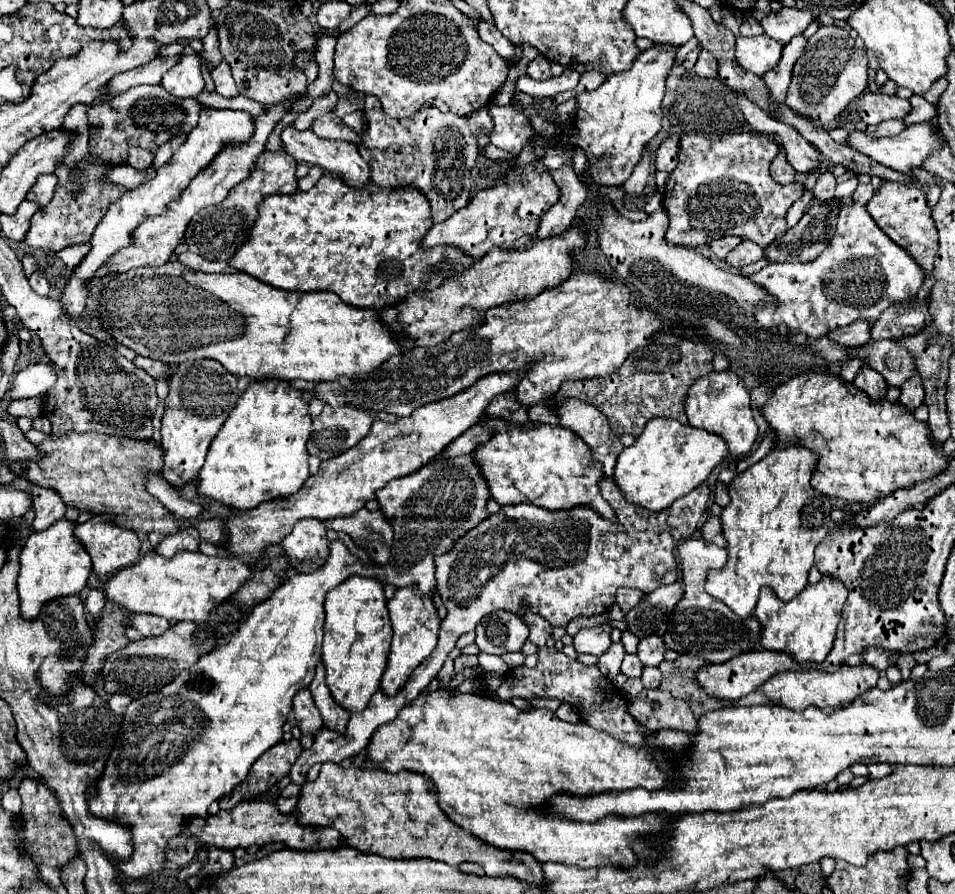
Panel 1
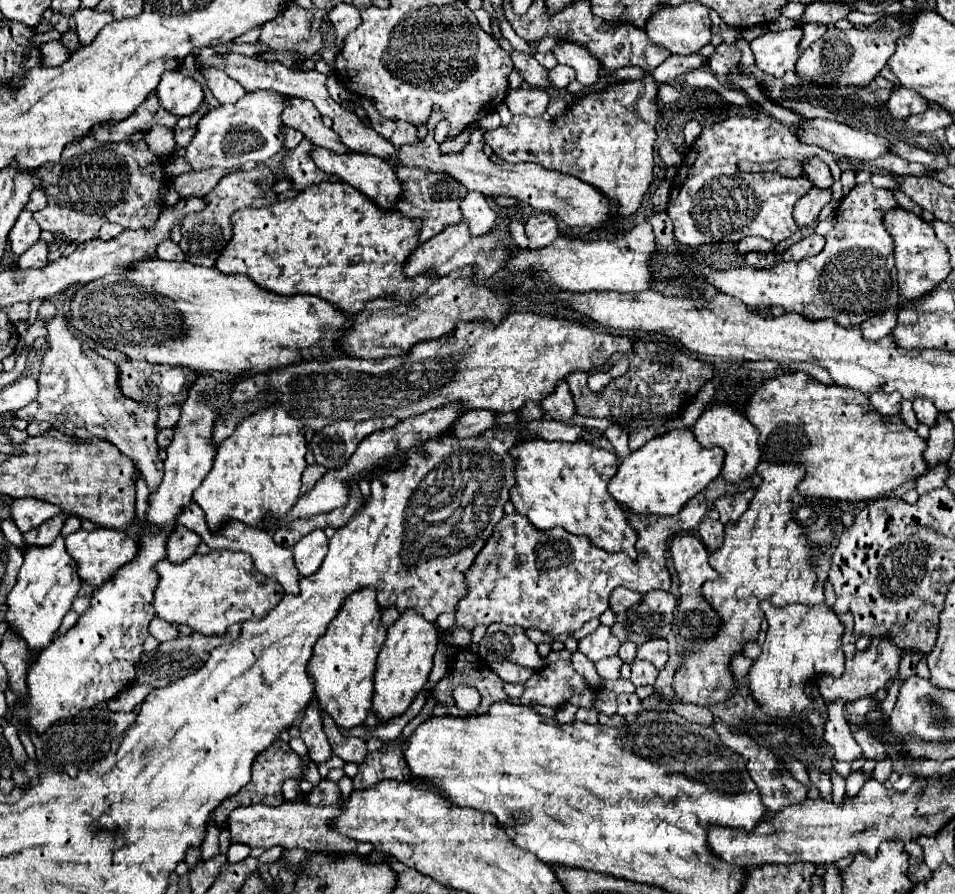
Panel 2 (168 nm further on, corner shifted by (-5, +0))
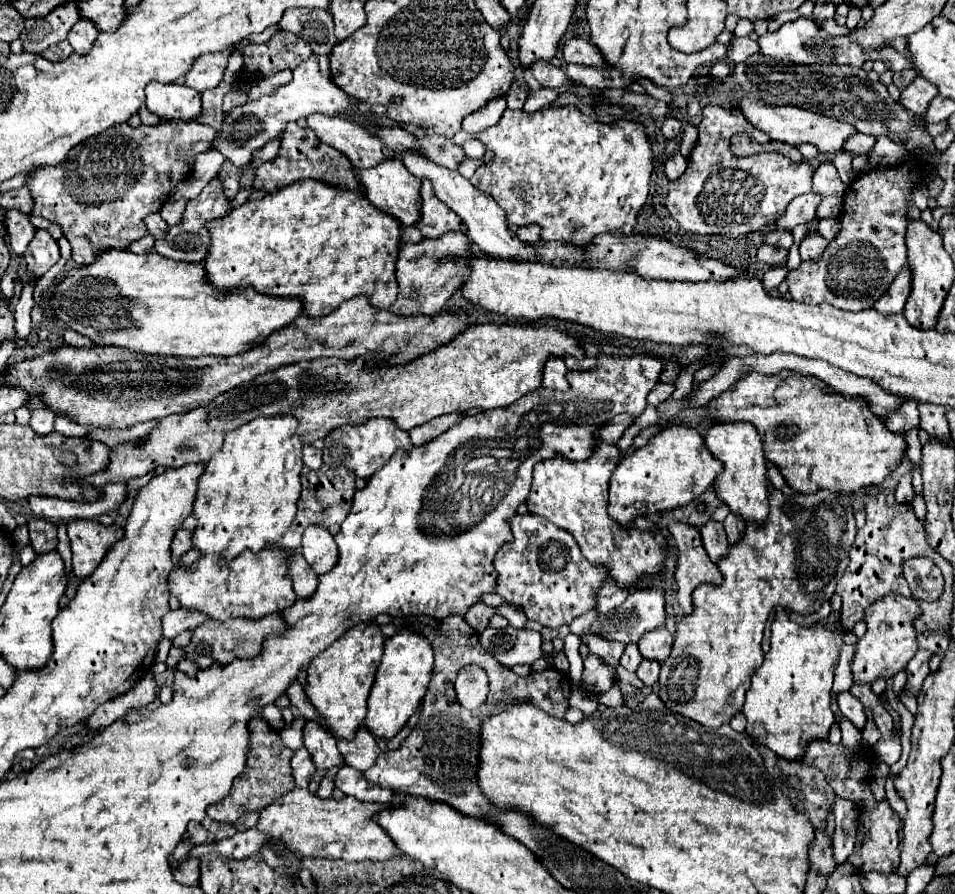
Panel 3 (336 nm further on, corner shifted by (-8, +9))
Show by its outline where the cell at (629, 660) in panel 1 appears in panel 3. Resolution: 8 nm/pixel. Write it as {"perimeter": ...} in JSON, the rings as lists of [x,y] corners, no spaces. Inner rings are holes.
{"perimeter":[[[642,659],[640,667],[636,669],[636,675],[644,681],[644,685],[650,685],[650,687],[658,681],[658,673],[660,673],[660,663],[648,661],[648,659]]]}

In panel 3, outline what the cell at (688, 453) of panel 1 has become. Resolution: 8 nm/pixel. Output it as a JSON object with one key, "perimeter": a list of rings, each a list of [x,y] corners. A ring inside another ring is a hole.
{"perimeter":[[[666,427],[656,433],[644,447],[622,457],[610,479],[608,513],[624,527],[638,515],[670,511],[696,501],[720,475],[722,463],[714,459],[700,433],[692,427]]]}

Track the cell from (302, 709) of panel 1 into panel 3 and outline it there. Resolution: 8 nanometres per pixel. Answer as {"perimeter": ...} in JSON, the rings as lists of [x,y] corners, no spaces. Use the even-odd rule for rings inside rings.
{"perimeter":[[[308,721],[304,725],[304,747],[310,751],[312,761],[318,769],[330,769],[334,765],[344,765],[340,751],[336,747],[336,737],[332,737],[320,723]]]}

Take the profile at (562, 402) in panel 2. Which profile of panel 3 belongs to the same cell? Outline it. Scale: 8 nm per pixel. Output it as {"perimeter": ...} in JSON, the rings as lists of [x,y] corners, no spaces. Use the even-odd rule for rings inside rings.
{"perimeter":[[[548,359],[544,365],[544,381],[542,385],[546,389],[558,389],[558,391],[568,391],[570,383],[566,379],[568,369],[564,365],[564,359]]]}

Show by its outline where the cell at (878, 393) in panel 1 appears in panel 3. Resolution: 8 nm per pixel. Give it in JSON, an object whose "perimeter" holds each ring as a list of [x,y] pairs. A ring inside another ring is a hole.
{"perimeter":[[[904,399],[894,411],[890,411],[884,417],[884,423],[890,431],[910,431],[912,427],[918,427],[918,409],[916,409],[916,401],[914,399]]]}

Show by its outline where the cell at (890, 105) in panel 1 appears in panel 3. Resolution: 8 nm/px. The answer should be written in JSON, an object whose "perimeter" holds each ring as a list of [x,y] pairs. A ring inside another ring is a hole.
{"perimeter":[[[920,75],[900,91],[900,105],[910,109],[912,113],[924,113],[928,103],[938,95],[936,87],[932,83],[920,79]]]}

